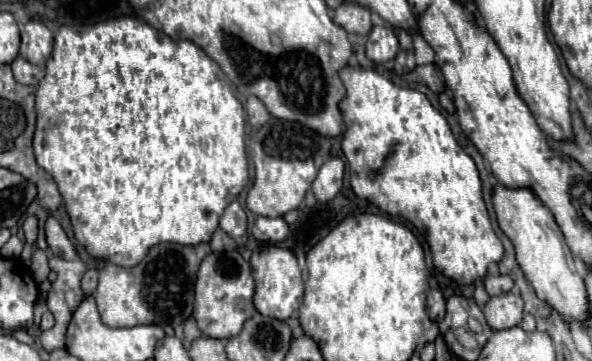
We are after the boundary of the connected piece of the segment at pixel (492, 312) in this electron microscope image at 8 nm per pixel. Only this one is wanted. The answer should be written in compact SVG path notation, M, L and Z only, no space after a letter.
M517 291L505 293L503 297L491 297L483 307L483 313L491 329L515 327L523 317L523 299Z

